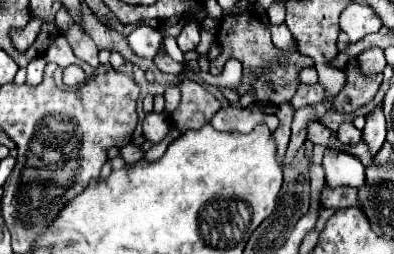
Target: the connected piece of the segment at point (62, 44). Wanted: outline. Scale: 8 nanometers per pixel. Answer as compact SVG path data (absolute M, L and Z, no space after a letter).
M57 36L57 40L47 48L47 52L45 52L43 58L45 58L45 62L57 64L59 68L67 68L67 66L73 64L78 65L85 71L88 77L93 76L96 71L95 68L73 54L73 50L71 50L71 46L69 46L69 42L67 42L65 36Z

